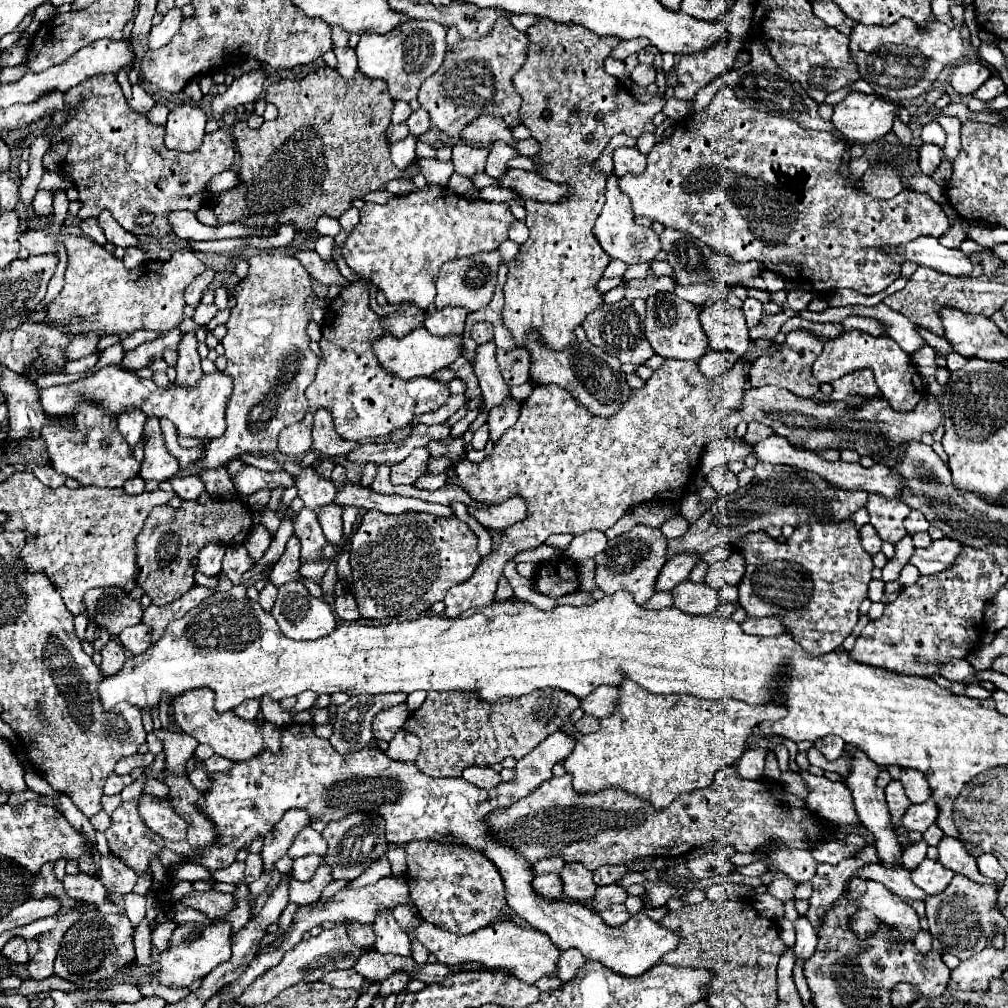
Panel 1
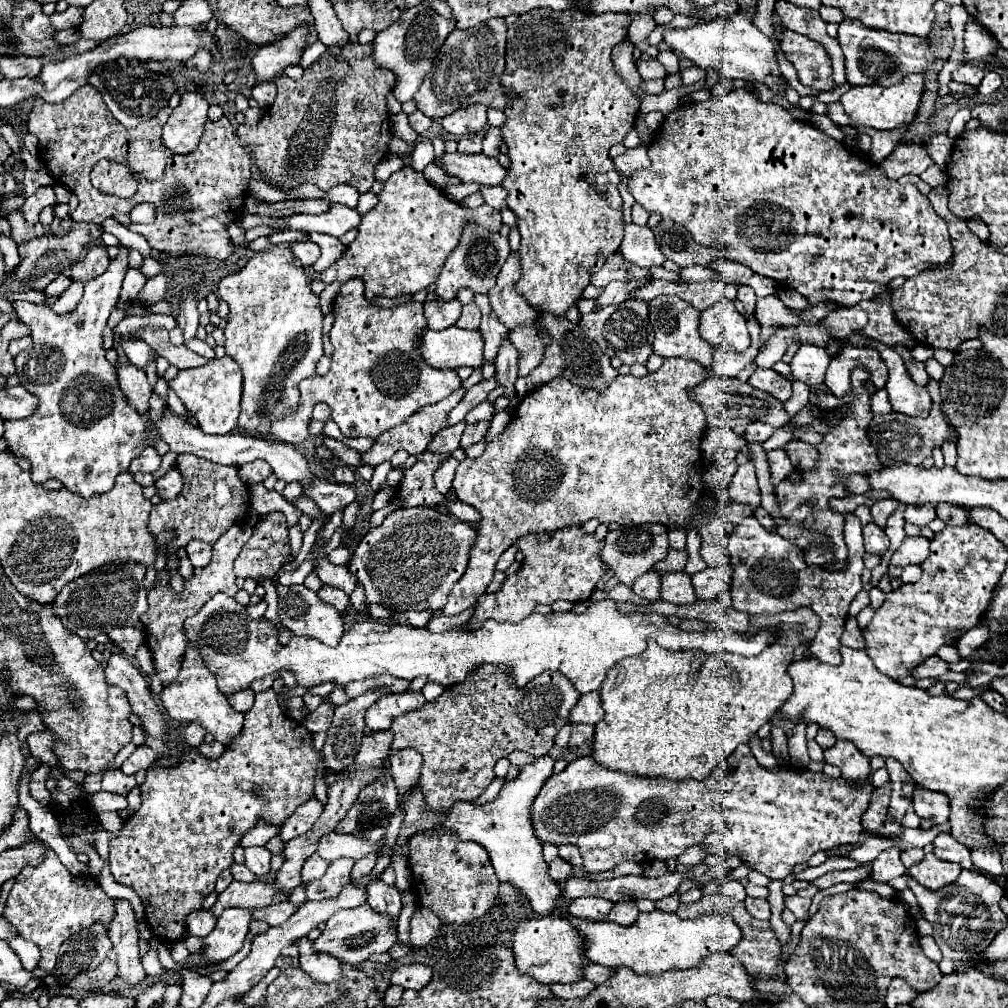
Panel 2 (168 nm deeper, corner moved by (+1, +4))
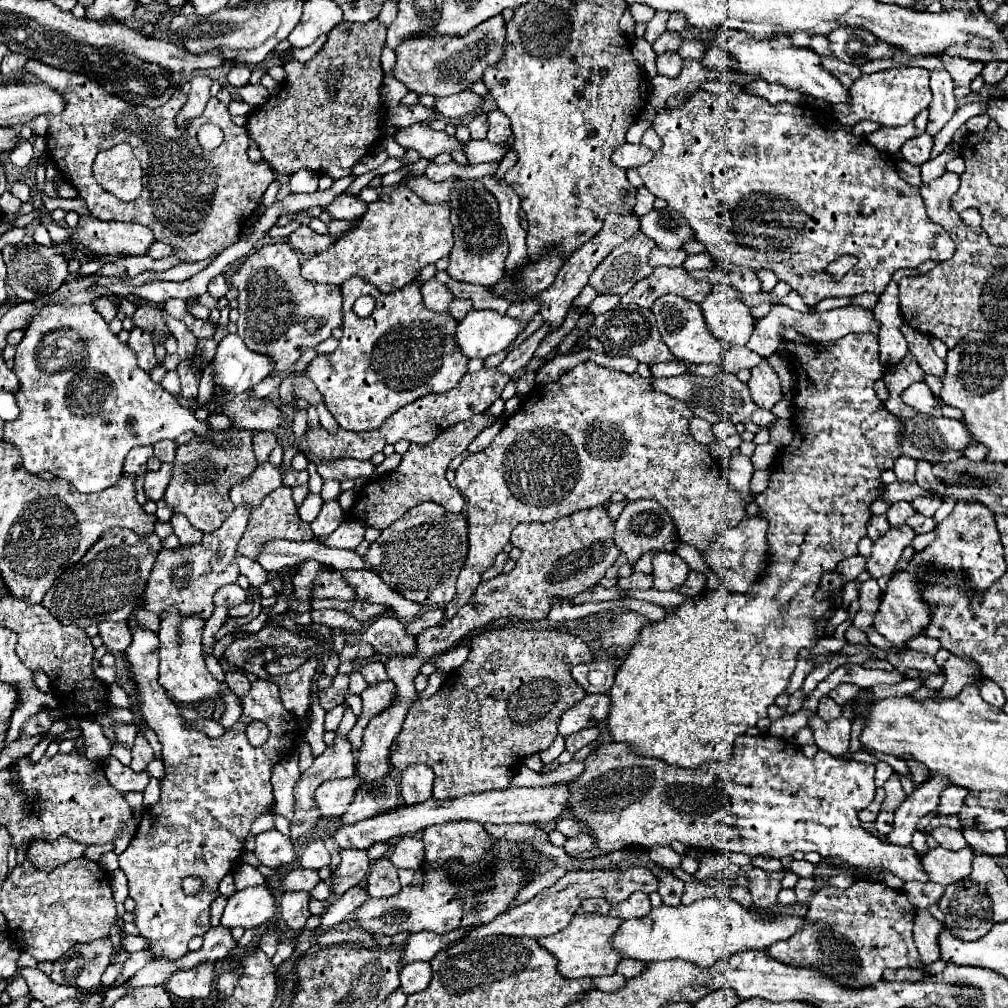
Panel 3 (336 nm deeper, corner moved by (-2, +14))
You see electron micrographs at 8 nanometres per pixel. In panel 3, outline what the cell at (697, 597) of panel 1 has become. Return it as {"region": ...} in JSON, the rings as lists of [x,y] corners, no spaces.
{"region":[[[657,552],[653,558],[653,588],[655,590],[673,590],[679,588],[687,574],[687,562],[675,552]]]}

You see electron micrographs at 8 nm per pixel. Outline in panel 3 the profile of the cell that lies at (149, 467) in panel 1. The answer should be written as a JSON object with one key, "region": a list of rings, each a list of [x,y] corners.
{"region":[[[139,446],[133,448],[129,452],[129,456],[125,458],[125,466],[123,466],[123,474],[129,476],[141,476],[147,472],[147,458],[153,456],[153,446]]]}

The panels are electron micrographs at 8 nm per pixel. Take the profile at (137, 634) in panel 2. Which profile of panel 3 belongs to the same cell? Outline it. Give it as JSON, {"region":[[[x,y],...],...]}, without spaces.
{"region":[[[101,622],[97,628],[109,652],[123,652],[131,644],[131,630],[125,622]]]}

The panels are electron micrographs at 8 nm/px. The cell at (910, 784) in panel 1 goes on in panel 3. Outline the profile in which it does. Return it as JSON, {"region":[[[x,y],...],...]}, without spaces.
{"region":[[[893,774],[887,782],[885,782],[885,800],[881,804],[881,812],[883,814],[893,814],[903,802],[905,802],[905,792],[901,788],[901,782],[899,782],[899,774]]]}

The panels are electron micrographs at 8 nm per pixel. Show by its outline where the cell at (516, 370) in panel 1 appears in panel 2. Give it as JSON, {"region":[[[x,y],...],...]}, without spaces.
{"region":[[[516,328],[508,340],[518,350],[518,376],[528,376],[540,364],[548,336],[540,328]]]}

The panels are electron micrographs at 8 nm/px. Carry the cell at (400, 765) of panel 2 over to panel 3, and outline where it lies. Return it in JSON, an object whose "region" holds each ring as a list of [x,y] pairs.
{"region":[[[413,764],[407,770],[403,770],[401,778],[401,796],[405,804],[419,804],[427,798],[431,798],[433,788],[433,770],[423,764]]]}

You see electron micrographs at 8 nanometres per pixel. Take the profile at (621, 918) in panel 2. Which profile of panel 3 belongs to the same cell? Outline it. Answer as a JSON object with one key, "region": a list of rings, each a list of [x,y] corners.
{"region":[[[633,892],[629,896],[629,900],[625,900],[621,904],[613,904],[609,916],[619,916],[623,920],[627,920],[627,918],[643,918],[645,914],[649,914],[649,910],[651,910],[649,896],[645,892]]]}

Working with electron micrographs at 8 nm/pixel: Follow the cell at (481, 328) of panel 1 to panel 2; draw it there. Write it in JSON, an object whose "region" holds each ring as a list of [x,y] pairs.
{"region":[[[474,302],[462,306],[462,316],[458,318],[456,326],[458,328],[468,328],[468,330],[478,330],[478,322],[482,320],[482,312]]]}

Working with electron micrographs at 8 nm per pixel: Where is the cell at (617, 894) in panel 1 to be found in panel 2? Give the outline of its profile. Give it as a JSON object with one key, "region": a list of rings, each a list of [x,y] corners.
{"region":[[[576,898],[570,906],[568,912],[586,920],[606,920],[606,914],[610,912],[612,902],[602,900],[602,898]]]}

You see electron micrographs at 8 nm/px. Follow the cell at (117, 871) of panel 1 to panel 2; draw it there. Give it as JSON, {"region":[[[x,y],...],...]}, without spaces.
{"region":[[[114,900],[114,918],[110,924],[110,940],[118,954],[118,976],[130,984],[138,984],[146,978],[142,962],[138,958],[140,930],[128,900]]]}

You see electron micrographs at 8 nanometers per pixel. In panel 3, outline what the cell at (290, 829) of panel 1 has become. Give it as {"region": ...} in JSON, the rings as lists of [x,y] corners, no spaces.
{"region":[[[355,774],[345,780],[325,782],[317,790],[317,806],[323,816],[337,816],[341,818],[347,812],[347,806],[353,802],[355,792],[363,786],[363,780]]]}

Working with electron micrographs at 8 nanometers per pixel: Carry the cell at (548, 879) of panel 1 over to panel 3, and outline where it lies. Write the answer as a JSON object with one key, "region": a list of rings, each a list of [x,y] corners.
{"region":[[[587,830],[587,832],[579,832],[577,836],[573,836],[573,838],[567,840],[567,844],[565,844],[565,852],[567,852],[569,856],[579,856],[579,854],[591,850],[593,844],[595,844],[595,838],[591,836],[589,830]]]}

